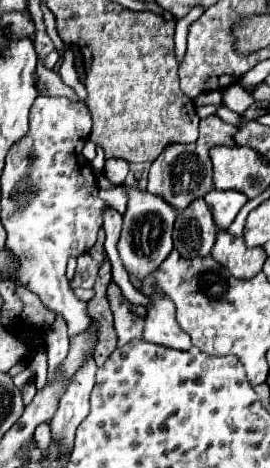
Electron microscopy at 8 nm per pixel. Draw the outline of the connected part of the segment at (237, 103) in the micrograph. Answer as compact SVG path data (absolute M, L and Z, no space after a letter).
M234 83L223 90L222 102L231 111L242 114L254 103L254 99L239 83Z

